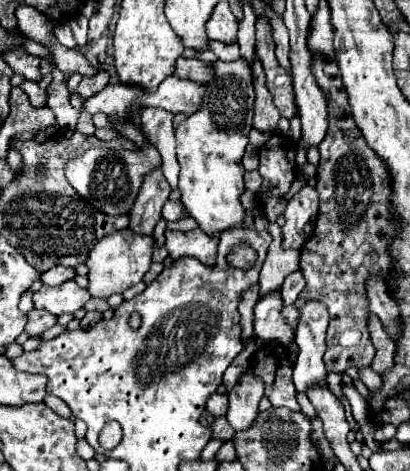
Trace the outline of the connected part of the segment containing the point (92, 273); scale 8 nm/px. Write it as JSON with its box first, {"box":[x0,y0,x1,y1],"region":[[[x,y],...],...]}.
{"box":[86,229,154,299],"region":[[[130,229],[116,231],[112,235],[100,239],[92,247],[92,251],[86,259],[88,293],[92,297],[108,299],[114,293],[124,293],[128,287],[140,283],[144,273],[152,265],[152,245],[154,245],[154,237],[138,237],[136,233],[130,233]]]}

